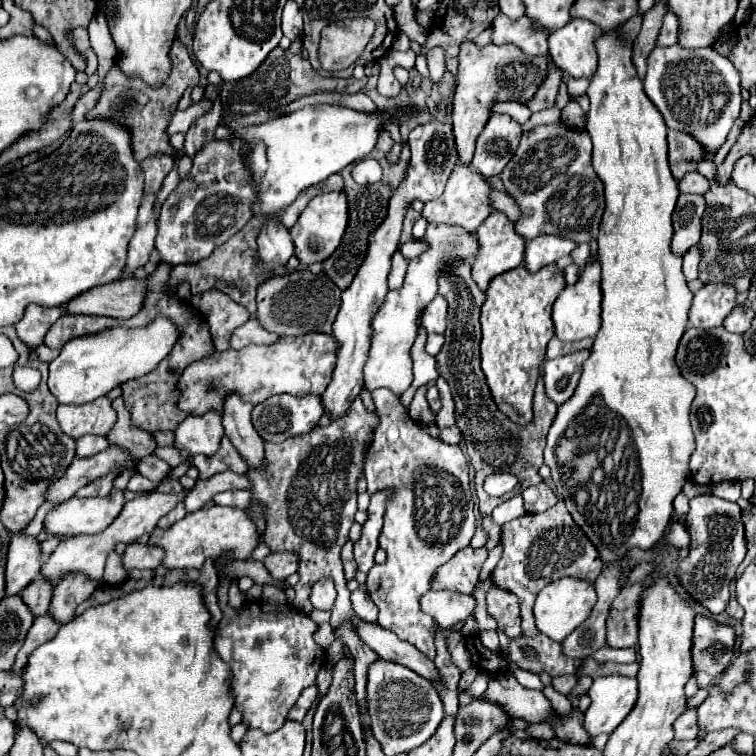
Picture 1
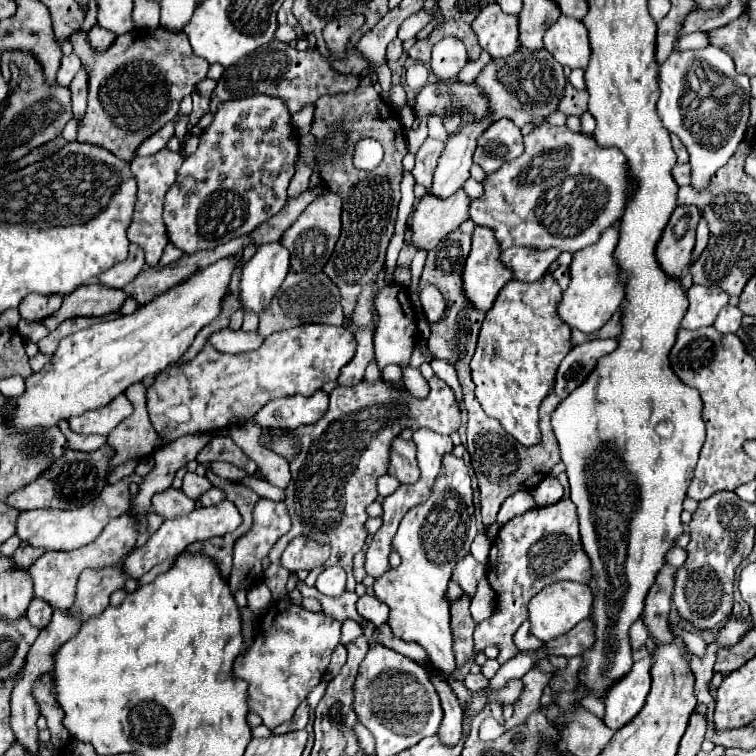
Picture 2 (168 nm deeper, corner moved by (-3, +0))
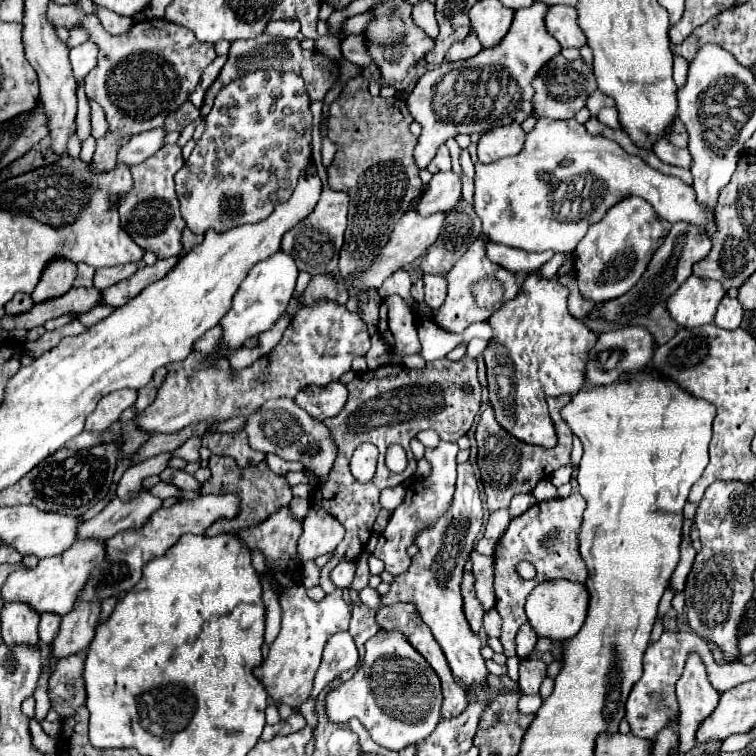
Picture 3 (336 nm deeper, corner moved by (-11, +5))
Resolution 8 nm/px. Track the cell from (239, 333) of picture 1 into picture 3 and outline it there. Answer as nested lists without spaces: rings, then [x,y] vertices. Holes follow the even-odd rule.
[[[217,325],[213,329],[209,329],[197,343],[195,343],[195,351],[201,351],[203,355],[211,355],[211,351],[215,351],[215,347],[219,347],[219,339],[223,337],[223,329]]]

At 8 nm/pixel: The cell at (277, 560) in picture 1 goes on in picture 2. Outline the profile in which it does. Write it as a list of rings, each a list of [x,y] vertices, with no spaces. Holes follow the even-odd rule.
[[[297,536],[285,548],[285,552],[281,556],[281,564],[289,572],[297,572],[301,568],[313,570],[317,566],[323,566],[327,562],[329,554],[331,554],[329,544],[319,544],[319,542],[311,540],[311,538]]]

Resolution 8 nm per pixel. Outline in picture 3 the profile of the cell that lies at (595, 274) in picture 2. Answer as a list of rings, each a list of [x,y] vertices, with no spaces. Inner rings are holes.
[[[627,197],[613,205],[599,223],[589,227],[575,249],[575,279],[581,297],[593,303],[605,303],[627,293],[641,279],[651,255],[663,243],[669,229],[671,223],[661,219],[641,197]],[[627,253],[633,253],[633,259],[627,257]],[[617,263],[627,263],[627,267],[619,271]]]

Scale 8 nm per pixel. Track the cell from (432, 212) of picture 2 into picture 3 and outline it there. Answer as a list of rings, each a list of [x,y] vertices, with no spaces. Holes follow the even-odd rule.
[[[417,209],[407,211],[407,213],[399,219],[399,223],[395,225],[395,229],[393,229],[393,233],[391,233],[391,239],[389,239],[389,243],[381,249],[381,257],[375,259],[375,265],[373,265],[369,271],[365,271],[365,273],[359,273],[351,285],[357,285],[357,287],[359,287],[359,285],[365,285],[365,287],[375,287],[375,289],[381,287],[381,283],[383,283],[393,271],[397,271],[397,269],[401,269],[401,267],[413,263],[417,257],[421,257],[421,255],[427,251],[427,247],[431,247],[431,243],[435,243],[435,239],[437,239],[439,233],[441,233],[441,227],[443,227],[445,217],[447,217],[447,213],[435,213],[435,215],[429,215],[429,217],[421,217],[421,215],[417,213]]]

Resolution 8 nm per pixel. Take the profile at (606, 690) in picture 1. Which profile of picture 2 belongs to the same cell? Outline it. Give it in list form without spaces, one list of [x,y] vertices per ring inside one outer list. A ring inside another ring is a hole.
[[[653,654],[633,664],[633,670],[619,680],[605,696],[605,724],[611,730],[625,726],[645,704],[651,688],[651,664]]]

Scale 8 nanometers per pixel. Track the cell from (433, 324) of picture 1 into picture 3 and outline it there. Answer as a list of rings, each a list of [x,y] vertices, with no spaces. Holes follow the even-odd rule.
[[[423,275],[425,281],[425,303],[433,309],[439,309],[443,305],[443,299],[447,297],[447,281],[441,275]]]

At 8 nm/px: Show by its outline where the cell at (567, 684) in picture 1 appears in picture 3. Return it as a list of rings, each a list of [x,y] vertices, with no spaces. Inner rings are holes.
[[[523,659],[519,665],[519,687],[525,695],[537,695],[541,681],[547,677],[547,665],[541,659]]]

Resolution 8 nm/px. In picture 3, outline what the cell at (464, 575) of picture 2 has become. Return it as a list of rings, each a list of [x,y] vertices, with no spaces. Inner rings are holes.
[[[477,551],[471,553],[473,561],[473,575],[475,575],[475,591],[477,599],[489,611],[495,605],[495,593],[493,593],[493,557],[485,557]]]

